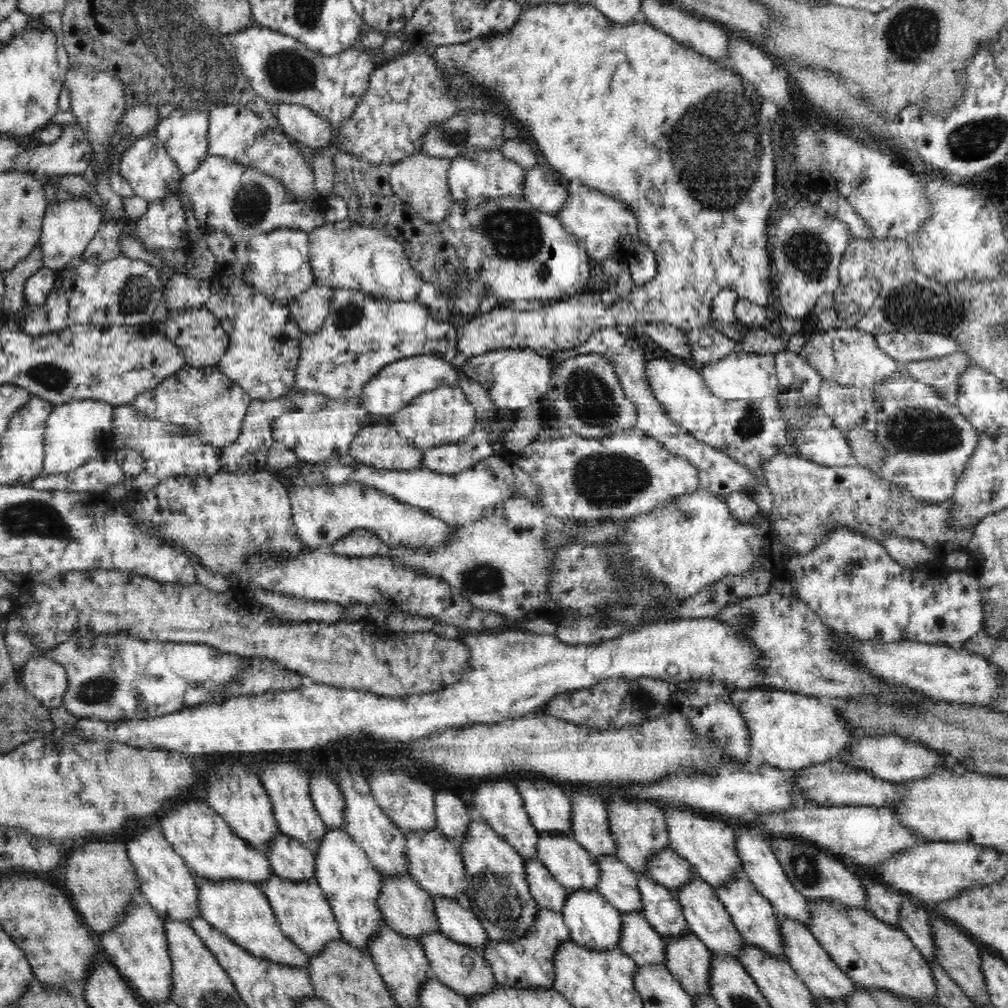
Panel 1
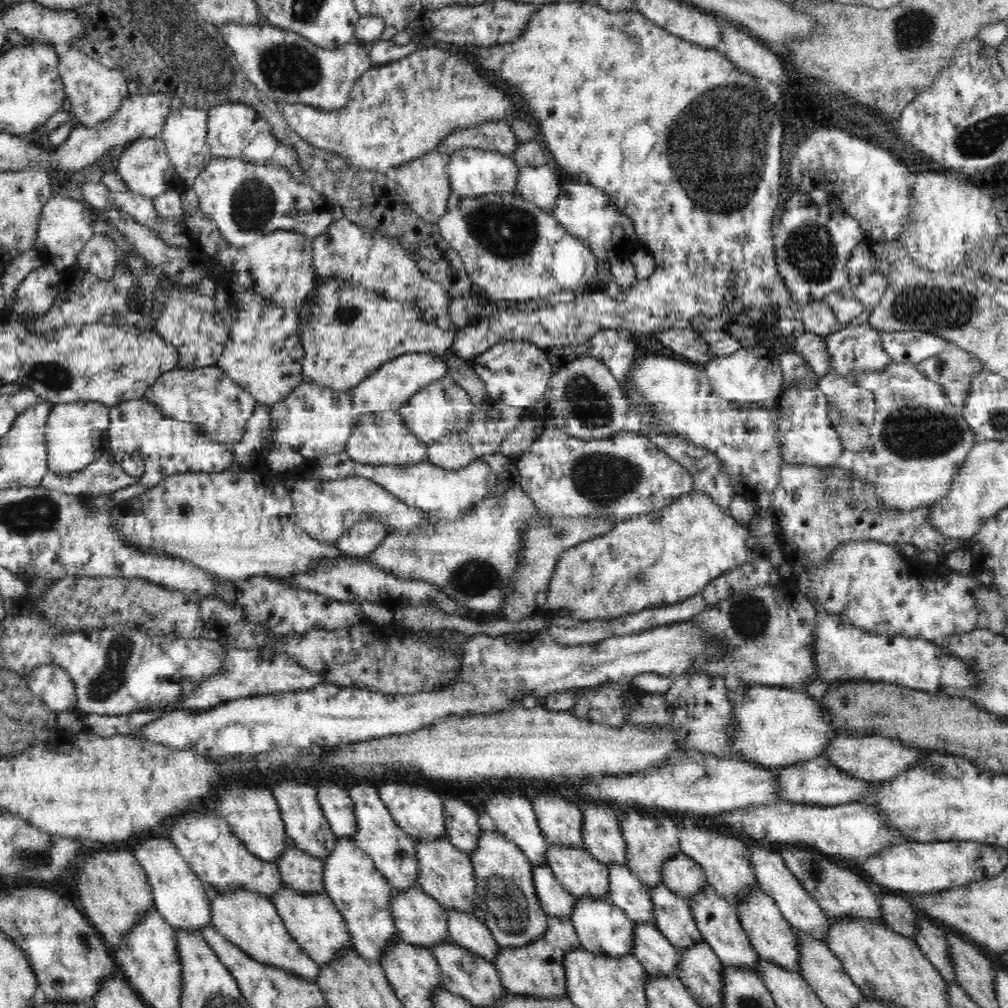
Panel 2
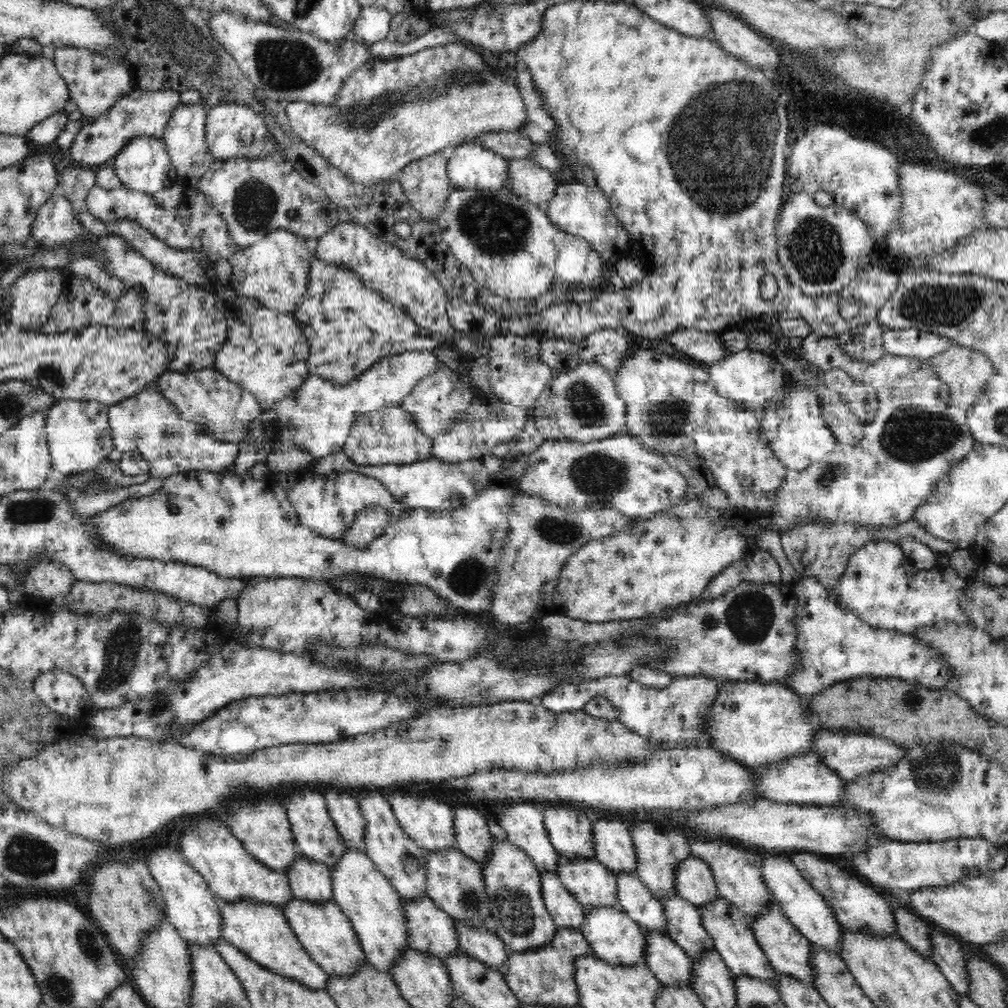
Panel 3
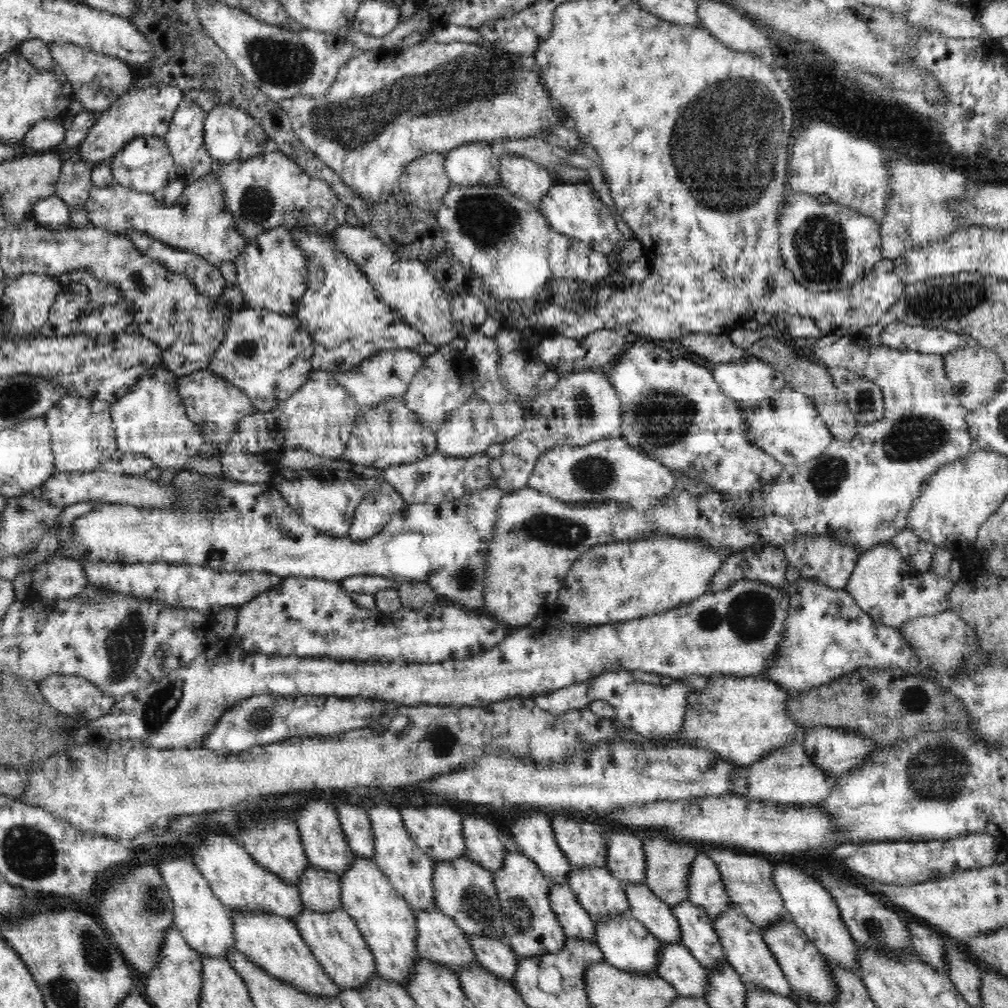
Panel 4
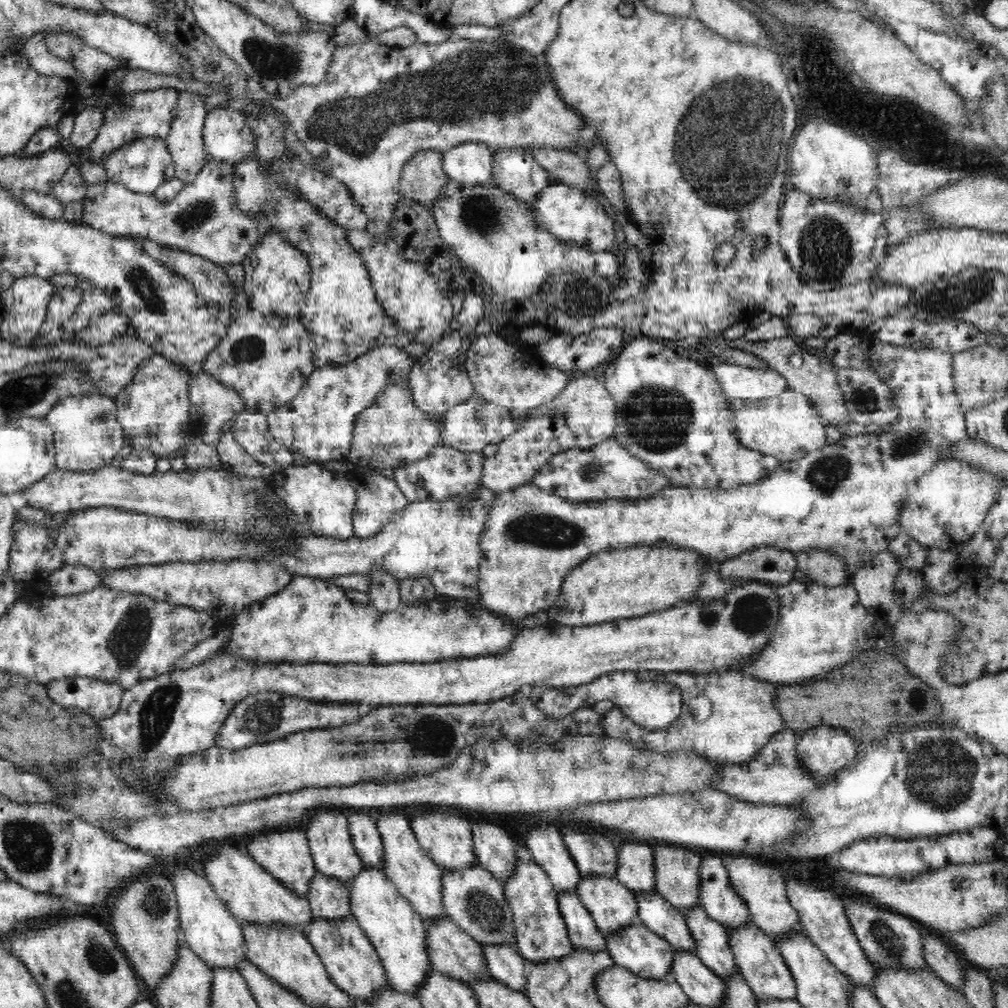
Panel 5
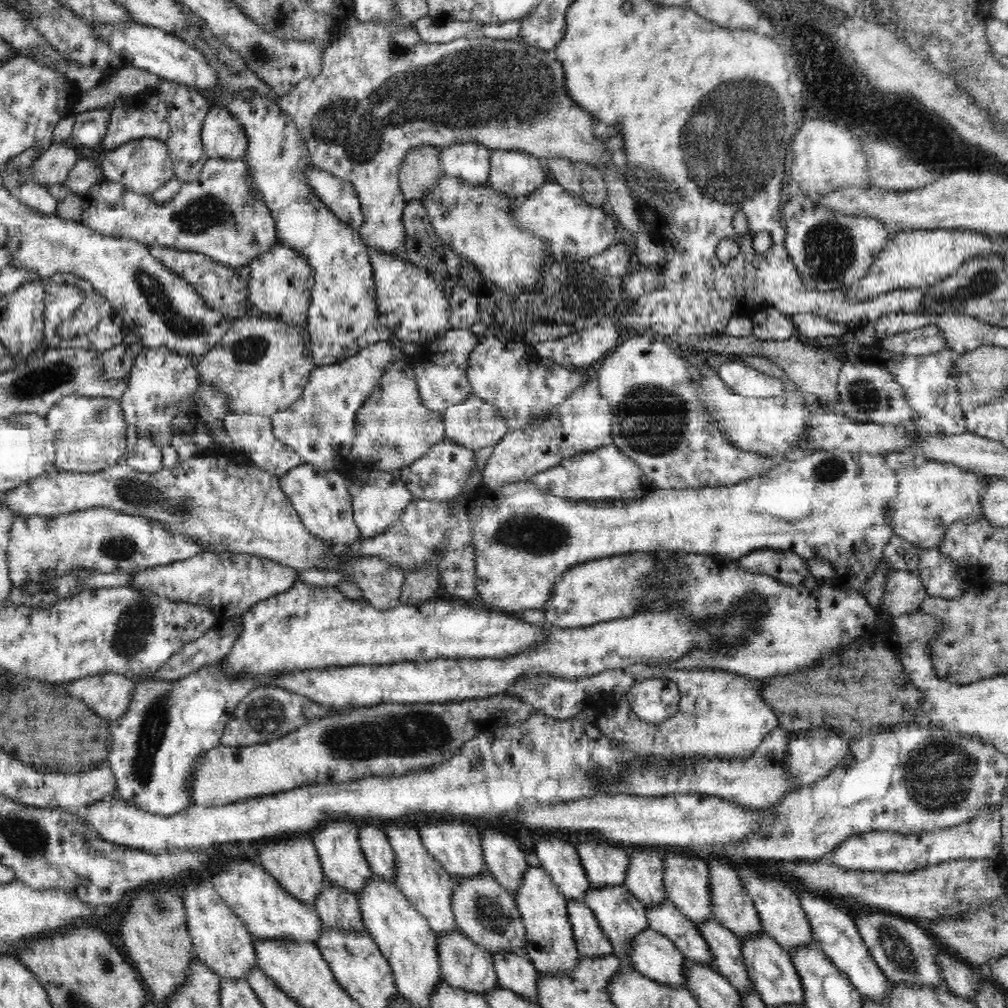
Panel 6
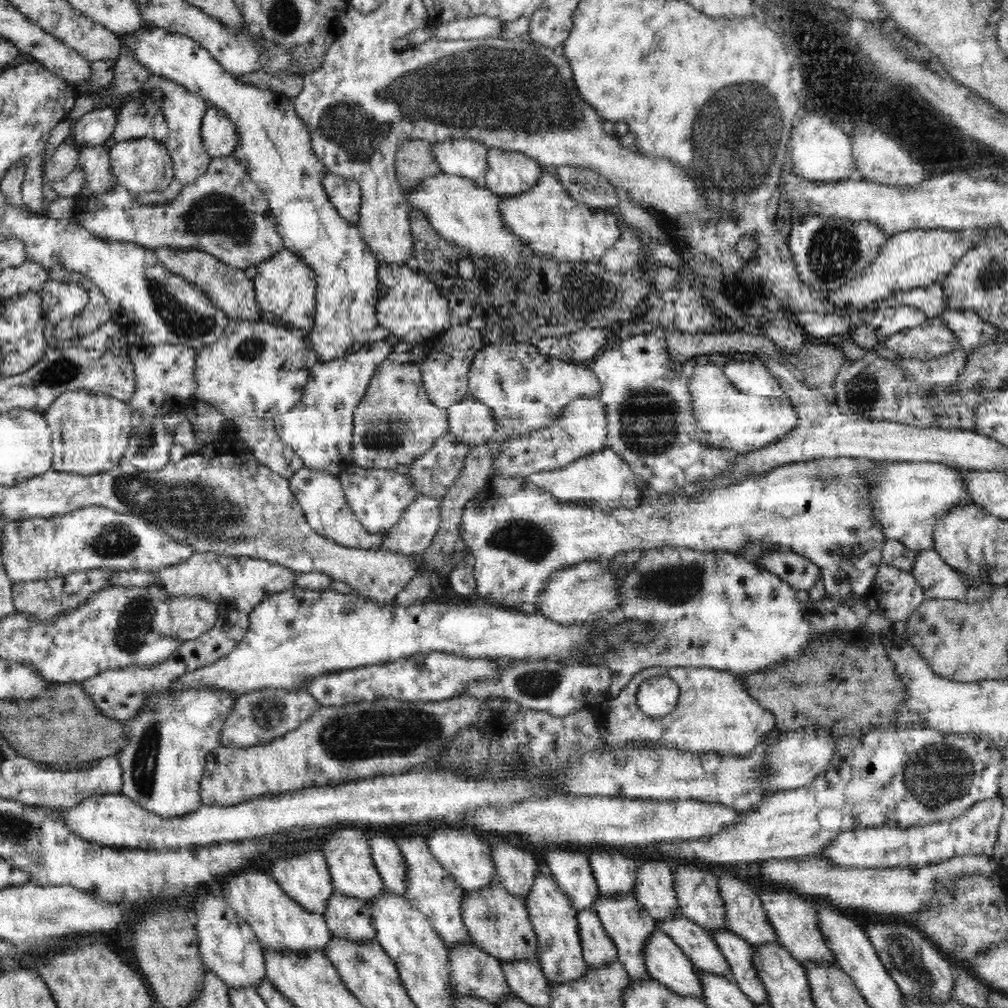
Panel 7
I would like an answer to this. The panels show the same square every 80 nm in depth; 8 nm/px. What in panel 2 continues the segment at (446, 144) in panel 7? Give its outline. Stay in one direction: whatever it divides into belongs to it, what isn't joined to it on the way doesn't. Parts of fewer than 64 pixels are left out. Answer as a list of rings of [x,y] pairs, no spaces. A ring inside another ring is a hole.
[[[464,148],[451,154],[447,175],[452,193],[461,197],[482,196],[494,192],[516,192],[518,165],[509,156],[485,149]]]

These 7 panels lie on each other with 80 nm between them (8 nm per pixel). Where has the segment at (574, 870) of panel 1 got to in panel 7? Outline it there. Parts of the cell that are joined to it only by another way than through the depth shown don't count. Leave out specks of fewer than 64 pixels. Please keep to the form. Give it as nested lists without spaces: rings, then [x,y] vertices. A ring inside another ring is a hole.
[[[618,894],[618,896],[602,896],[594,902],[594,911],[602,921],[604,930],[617,946],[618,962],[628,972],[632,980],[652,979],[646,971],[644,951],[647,938],[654,932],[656,923],[646,908],[638,903],[638,900],[630,894]]]

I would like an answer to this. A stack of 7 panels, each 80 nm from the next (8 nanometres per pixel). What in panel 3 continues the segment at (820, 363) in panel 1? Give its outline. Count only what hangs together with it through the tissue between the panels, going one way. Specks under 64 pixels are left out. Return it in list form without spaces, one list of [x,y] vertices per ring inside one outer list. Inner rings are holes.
[[[876,320],[851,328],[839,337],[842,351],[856,361],[874,363],[885,356],[883,334],[885,328]]]

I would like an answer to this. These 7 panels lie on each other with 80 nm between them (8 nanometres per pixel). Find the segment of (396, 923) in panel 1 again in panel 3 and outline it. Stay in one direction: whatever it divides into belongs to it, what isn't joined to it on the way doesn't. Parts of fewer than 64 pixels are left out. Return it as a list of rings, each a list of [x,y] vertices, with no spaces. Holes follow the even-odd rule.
[[[426,895],[424,898],[418,898],[418,900],[405,900],[402,911],[407,915],[407,941],[412,949],[442,960],[448,956],[466,954],[457,939],[456,919],[442,911],[433,899]]]

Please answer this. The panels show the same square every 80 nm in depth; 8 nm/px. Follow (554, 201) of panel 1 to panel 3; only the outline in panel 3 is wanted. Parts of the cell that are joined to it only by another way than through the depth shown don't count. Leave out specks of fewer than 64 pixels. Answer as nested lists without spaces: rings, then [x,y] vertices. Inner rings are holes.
[[[531,159],[508,160],[508,180],[514,194],[535,205],[545,207],[556,194],[552,173]]]

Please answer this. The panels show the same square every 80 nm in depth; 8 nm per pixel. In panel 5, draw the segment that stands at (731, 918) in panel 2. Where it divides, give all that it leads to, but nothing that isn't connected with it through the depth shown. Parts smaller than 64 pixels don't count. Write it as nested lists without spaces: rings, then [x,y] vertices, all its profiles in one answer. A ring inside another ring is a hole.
[[[746,923],[737,927],[726,928],[729,934],[729,945],[734,952],[736,965],[740,969],[741,976],[749,984],[758,999],[796,999],[797,988],[790,969],[786,967],[786,961],[782,952],[775,946],[771,936],[768,936],[754,923]]]

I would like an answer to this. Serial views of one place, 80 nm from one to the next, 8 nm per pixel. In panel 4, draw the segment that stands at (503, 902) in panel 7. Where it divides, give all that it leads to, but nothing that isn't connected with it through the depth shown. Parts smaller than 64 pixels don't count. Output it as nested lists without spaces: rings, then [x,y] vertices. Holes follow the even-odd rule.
[[[465,856],[446,862],[434,861],[432,878],[437,909],[454,919],[468,935],[503,938],[503,928],[508,920],[502,913],[493,877],[490,871],[481,868]]]

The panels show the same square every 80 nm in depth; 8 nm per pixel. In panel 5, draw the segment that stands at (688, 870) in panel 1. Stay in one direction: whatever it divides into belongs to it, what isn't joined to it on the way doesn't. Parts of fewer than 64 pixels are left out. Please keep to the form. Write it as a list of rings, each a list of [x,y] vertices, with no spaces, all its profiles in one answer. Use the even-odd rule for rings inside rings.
[[[708,856],[702,858],[700,870],[700,905],[726,928],[752,923],[748,914],[748,905],[738,897],[734,887],[730,885],[728,869],[724,867],[722,858]]]

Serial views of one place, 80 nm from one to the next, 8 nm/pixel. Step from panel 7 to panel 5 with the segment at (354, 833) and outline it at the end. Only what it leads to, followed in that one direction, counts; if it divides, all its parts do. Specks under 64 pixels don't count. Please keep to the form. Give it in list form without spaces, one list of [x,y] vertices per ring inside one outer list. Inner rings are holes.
[[[318,809],[313,815],[309,816],[308,824],[305,824],[303,830],[310,844],[310,853],[314,859],[314,865],[320,873],[338,877],[343,884],[349,883],[353,878],[364,869],[364,864],[350,835],[348,827],[348,818],[345,812],[333,811],[332,809]]]

